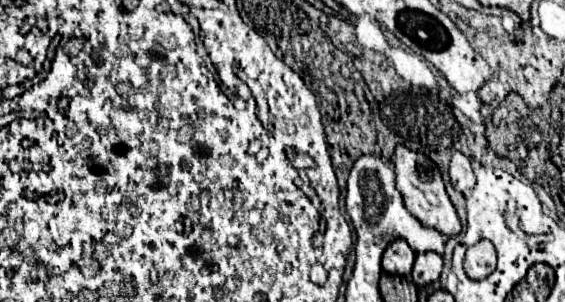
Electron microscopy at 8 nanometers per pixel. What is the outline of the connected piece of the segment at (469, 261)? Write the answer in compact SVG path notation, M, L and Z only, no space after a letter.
M480 240L466 250L464 270L472 280L484 280L496 268L496 248L490 240Z

